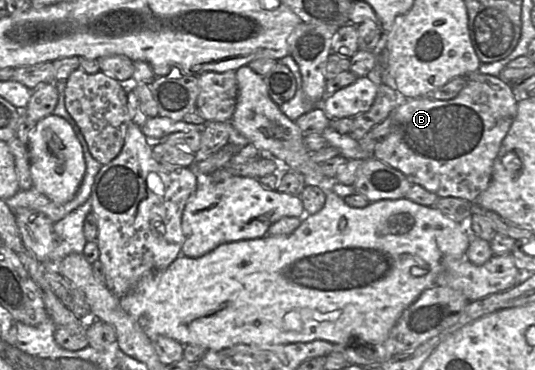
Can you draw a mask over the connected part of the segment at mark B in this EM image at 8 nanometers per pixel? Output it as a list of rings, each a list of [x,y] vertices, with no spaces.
[[[479,71],[469,73],[467,75],[465,86],[458,95],[452,99],[435,100],[421,96],[402,100],[401,103],[389,114],[392,121],[392,128],[389,134],[376,145],[373,156],[402,172],[411,183],[421,185],[439,197],[455,197],[475,202],[478,196],[487,189],[491,181],[494,160],[499,152],[503,139],[507,135],[510,126],[515,119],[518,100],[519,97],[514,94],[512,86],[505,83],[497,76],[483,74]]]

